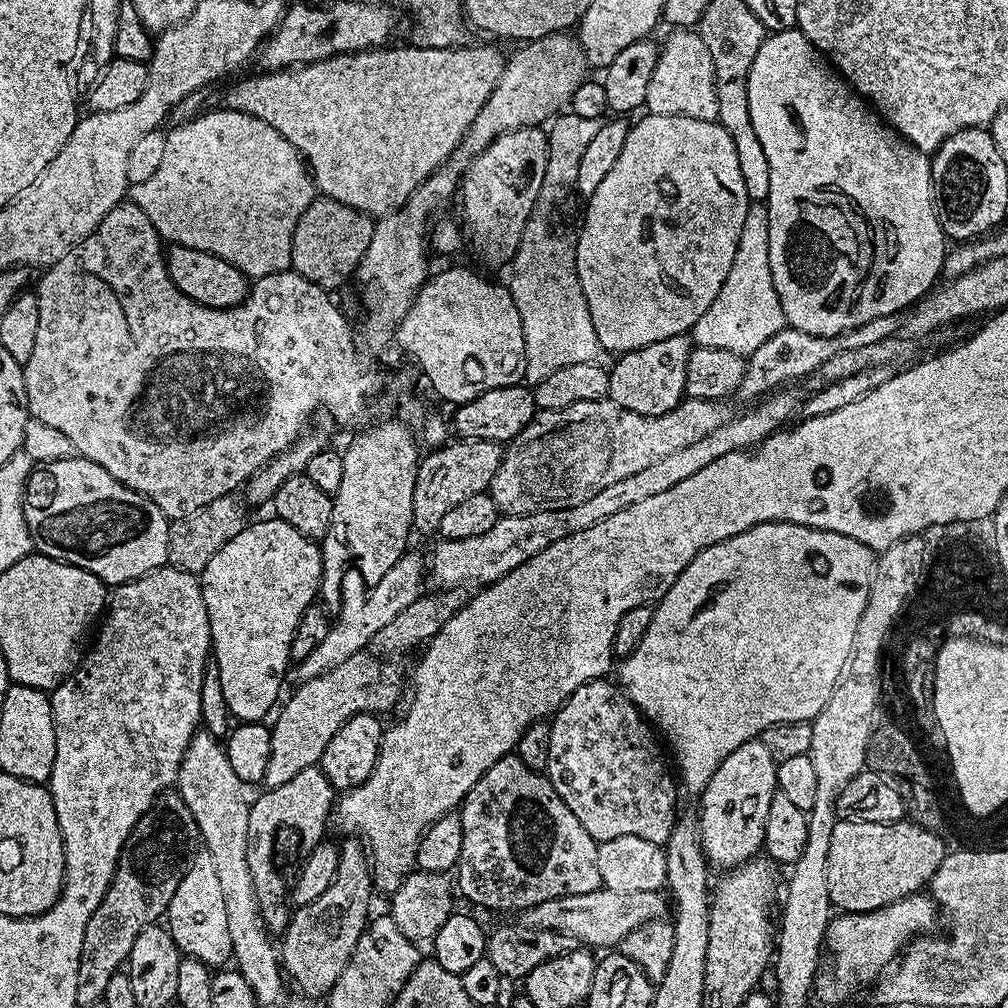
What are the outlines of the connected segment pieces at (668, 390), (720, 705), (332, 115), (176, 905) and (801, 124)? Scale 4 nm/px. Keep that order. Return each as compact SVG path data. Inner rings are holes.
M687 335L671 336L662 342L623 353L608 373L610 390L607 399L613 400L619 408L634 410L634 414L643 416L673 412L686 396L684 387L688 381L688 362L692 358L693 347L693 341Z
M755 524L750 530L738 534L729 540L711 544L703 548L697 556L689 562L686 570L678 574L674 586L655 605L650 630L638 642L638 646L629 655L619 661L620 677L618 683L624 689L637 708L661 733L668 732L668 740L676 751L676 760L680 763L679 779L693 794L704 791L710 782L714 770L738 746L747 740L754 740L766 726L778 722L809 722L816 716L832 697L833 690L840 683L848 667L852 655L854 634L858 630L858 622L862 618L862 610L866 610L868 590L870 587L870 573L874 568L874 552L869 545L858 542L855 536L847 536L839 530L825 530L822 528L807 528L797 524Z
M476 44L473 48L464 48L465 46L451 48L392 47L368 48L364 52L337 52L336 55L325 60L302 64L295 68L281 68L279 72L261 71L259 73L261 76L248 76L245 80L230 85L224 92L223 107L229 112L250 114L254 118L266 122L266 126L274 126L274 130L278 130L278 134L282 134L282 138L286 138L286 142L290 142L290 146L294 146L300 153L300 158L304 161L319 195L328 196L332 200L342 202L373 218L386 216L389 212L401 208L426 182L426 178L433 176L452 157L452 151L460 145L460 139L468 133L470 122L474 122L474 118L478 118L478 110L482 110L482 106L490 98L498 78L502 78L502 70L506 63L505 53L500 53L498 49L491 48L488 44Z
M206 850L197 851L189 859L184 877L178 882L178 890L174 890L174 898L170 898L166 927L184 956L193 956L209 966L220 966L216 964L231 957L232 943L230 926L226 922L226 902L222 902L222 886L218 883L214 862Z
M798 30L773 32L764 39L754 58L754 66L750 66L748 97L750 120L754 122L758 140L762 142L762 150L766 150L766 158L770 162L770 194L766 201L770 226L770 274L774 278L774 290L780 299L787 327L830 337L858 328L872 318L911 309L937 283L936 275L941 275L946 255L946 237L936 217L936 201L932 199L932 162L929 153L919 152L895 128L885 123L869 107L864 97L854 91L852 85Z

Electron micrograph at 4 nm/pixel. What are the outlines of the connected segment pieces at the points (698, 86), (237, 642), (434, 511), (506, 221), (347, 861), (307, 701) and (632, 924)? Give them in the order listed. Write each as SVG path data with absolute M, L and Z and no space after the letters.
M678 28L669 33L664 44L662 40L659 45L654 74L650 74L650 86L646 90L644 99L647 111L654 116L689 116L690 118L702 118L704 121L716 120L720 111L714 78L714 62L710 50L706 50L706 42L702 42L699 31L690 28Z
M275 518L269 520L260 520L257 524L249 523L237 536L230 538L230 542L226 542L226 546L222 546L222 550L218 550L218 554L214 554L214 558L210 558L210 562L204 567L202 573L202 587L204 589L204 601L206 602L206 610L208 611L208 625L212 631L211 651L214 653L214 661L217 664L218 674L221 675L222 693L225 694L225 702L229 713L237 721L240 722L260 722L265 719L264 715L277 707L280 696L280 679L284 676L284 671L289 671L290 661L290 642L294 638L294 630L298 626L298 618L302 618L304 611L314 603L320 590L320 575L322 574L322 562L320 554L322 548L315 540L307 540L302 534L298 534L298 530L294 530L294 526L290 526L286 522Z
M461 439L460 444L445 442L433 450L419 457L416 466L416 481L414 482L414 502L412 503L412 526L418 533L433 532L439 533L442 518L451 510L458 506L458 502L471 498L474 494L488 492L492 487L494 474L498 474L498 466L501 458L504 457L504 448L494 440L466 440Z
M543 127L519 128L510 130L482 154L478 154L469 164L468 169L462 177L462 196L464 192L464 220L462 228L466 233L466 244L472 247L472 252L484 264L496 268L499 264L507 265L515 257L520 249L520 239L524 233L524 228L528 225L532 212L540 200L540 191L544 189L544 179L546 178L546 166L548 165L548 134Z
M348 838L343 845L339 845L338 870L334 870L334 878L326 890L314 902L299 905L289 915L288 924L278 940L278 959L286 973L287 979L296 983L296 988L301 997L324 998L332 991L332 987L338 982L342 970L350 962L354 950L358 946L358 938L363 934L370 923L368 916L368 903L372 900L372 888L374 889L374 873L366 848L359 839Z
M362 651L357 656L346 658L346 662L334 666L329 672L303 681L299 687L288 701L283 701L284 709L282 704L279 709L280 717L277 718L276 724L271 725L270 760L266 762L266 772L262 781L265 789L282 786L282 782L290 782L294 774L319 765L322 750L326 750L330 738L334 738L334 730L341 728L351 716L356 716L359 712L385 714L384 712L390 711L400 696L400 676L392 672L388 662L381 662L375 655Z
M602 886L593 892L585 890L573 896L542 902L538 906L527 909L526 920L535 928L549 928L573 936L578 942L593 944L593 946L588 945L593 949L608 950L611 949L608 948L611 944L612 947L619 945L620 939L630 934L630 930L642 928L645 924L661 919L668 908L664 895L663 891L610 890Z

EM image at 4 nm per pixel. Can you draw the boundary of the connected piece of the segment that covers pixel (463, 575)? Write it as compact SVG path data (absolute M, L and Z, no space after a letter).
M788 390L777 391L774 395L757 403L754 406L757 408L744 413L742 416L740 414L733 415L731 420L726 421L722 426L718 426L718 430L714 430L714 434L706 434L706 438L698 438L698 442L690 442L690 446L682 446L680 450L674 450L674 454L666 454L666 458L661 458L658 462L650 462L650 466L646 466L643 470L637 470L636 473L630 474L626 478L621 478L619 482L613 482L612 485L606 486L606 490L598 490L598 494L594 494L594 498L586 498L586 502L578 502L578 506L531 512L525 516L509 516L504 514L494 522L494 526L490 526L490 530L486 530L486 534L478 534L478 538L462 538L461 540L441 539L439 541L440 545L432 552L432 560L430 556L431 583L433 580L436 583L435 587L440 590L456 590L464 586L460 584L487 586L492 581L500 580L506 574L510 574L510 570L522 566L527 560L534 558L542 550L546 550L546 546L558 542L570 534L578 534L582 530L590 530L590 526L602 522L602 518L610 518L610 514L618 514L618 510L626 510L630 506L635 506L637 502L642 502L645 498L650 498L650 494L662 494L662 490L670 490L670 486L678 486L678 482L682 482L686 478L698 474L698 470L710 466L710 462L714 462L726 454L758 446L767 436L781 431L791 421L788 419L792 415L794 417L797 415L798 400L795 400L786 391Z

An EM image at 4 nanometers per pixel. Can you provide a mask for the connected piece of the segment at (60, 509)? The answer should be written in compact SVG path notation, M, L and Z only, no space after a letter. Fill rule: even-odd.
M73 454L70 458L62 458L58 462L46 462L36 464L32 473L28 476L28 481L24 483L24 521L28 527L28 533L32 536L32 547L41 556L48 556L51 560L62 560L65 564L73 564L90 574L94 574L99 580L104 581L105 585L115 586L124 584L127 580L138 578L147 572L153 572L156 568L163 568L168 564L168 517L150 502L150 498L143 496L141 492L136 492L133 488L127 488L118 478L114 478L102 466L90 462L84 456Z

